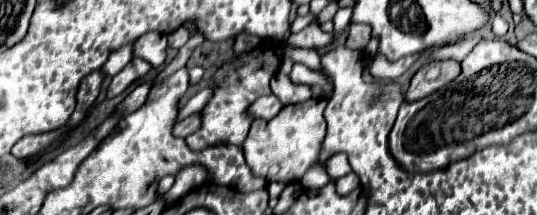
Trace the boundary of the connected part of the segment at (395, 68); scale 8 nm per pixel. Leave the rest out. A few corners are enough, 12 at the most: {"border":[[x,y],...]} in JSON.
{"border":[[381,54],[367,60],[375,78],[399,78],[419,56],[387,62]]}

